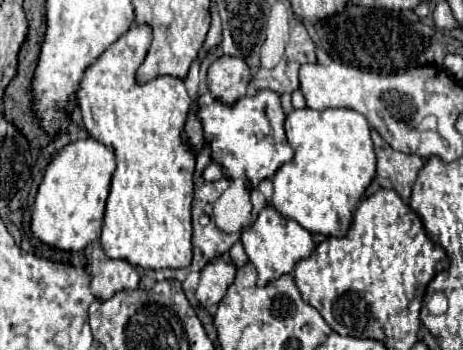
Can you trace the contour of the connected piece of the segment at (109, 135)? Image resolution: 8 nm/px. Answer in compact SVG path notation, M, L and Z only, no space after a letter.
M133 24L107 52L103 52L95 64L91 64L81 80L79 108L91 138L103 142L115 152L117 168L111 180L111 192L107 200L105 224L101 232L101 246L113 260L127 260L133 266L145 270L161 268L187 268L193 260L191 246L191 202L195 188L195 152L183 138L185 120L189 114L191 98L183 86L183 80L171 76L159 76L143 86L135 82L135 72L145 60L151 44L151 28Z

